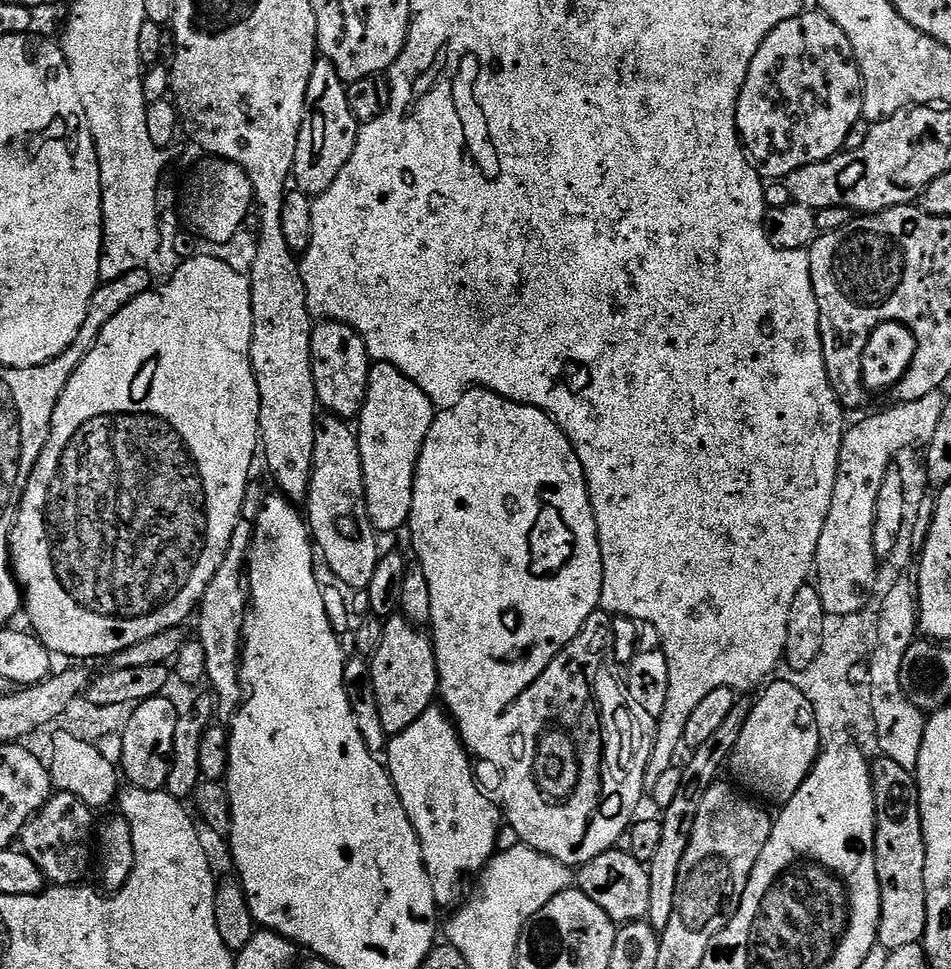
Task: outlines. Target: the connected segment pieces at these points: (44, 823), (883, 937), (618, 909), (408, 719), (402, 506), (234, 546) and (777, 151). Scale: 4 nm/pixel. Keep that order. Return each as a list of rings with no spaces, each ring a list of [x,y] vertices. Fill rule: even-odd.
[[[57,791],[20,832],[18,844],[52,886],[76,886],[90,868],[94,849],[93,809],[70,793]]]
[[[884,755],[871,761],[872,789],[876,807],[876,869],[880,887],[880,935],[879,947],[896,952],[904,946],[920,944],[926,930],[926,842],[922,834],[920,799],[916,789],[916,778]]]
[[[609,850],[598,858],[579,865],[574,884],[586,894],[586,898],[590,898],[590,902],[598,902],[598,906],[602,906],[613,925],[623,926],[643,921],[650,910],[648,869],[638,863],[627,850]]]
[[[397,614],[384,620],[382,642],[370,658],[370,667],[382,730],[388,737],[397,736],[406,730],[406,726],[418,722],[425,710],[433,707],[440,686],[436,647],[432,645],[431,635],[427,631],[405,620],[403,615]]]
[[[373,363],[369,367],[368,393],[358,417],[358,439],[368,517],[377,533],[396,532],[409,523],[416,463],[436,414],[430,398],[394,366]]]
[[[256,478],[249,479],[248,489],[244,495],[243,518],[234,526],[234,534],[230,538],[230,546],[214,574],[210,578],[210,586],[206,586],[204,597],[198,605],[195,635],[200,641],[202,651],[206,654],[206,676],[216,687],[215,699],[218,701],[218,712],[231,718],[242,703],[242,688],[238,657],[242,647],[244,634],[244,618],[250,604],[246,591],[246,565],[249,560],[249,549],[253,545],[253,521],[259,514],[266,492],[260,489]],[[200,616],[200,617],[199,617]],[[220,699],[220,700],[219,700]]]
[[[805,10],[800,15],[782,22],[782,26],[775,28],[766,38],[766,42],[762,42],[758,54],[754,54],[754,62],[750,62],[750,70],[746,74],[746,82],[742,86],[742,94],[738,98],[736,130],[740,133],[740,143],[744,145],[744,151],[748,153],[761,180],[765,182],[784,182],[787,181],[790,174],[794,174],[794,170],[802,170],[806,166],[829,160],[831,156],[837,155],[844,147],[850,128],[862,119],[863,114],[864,83],[860,77],[860,68],[852,58],[850,38],[846,38],[846,34],[842,34],[840,27],[830,17],[824,15],[823,12],[819,10]]]

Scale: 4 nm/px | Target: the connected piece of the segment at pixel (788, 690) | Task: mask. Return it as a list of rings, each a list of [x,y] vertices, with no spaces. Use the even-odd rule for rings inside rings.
[[[775,680],[763,689],[764,697],[756,705],[751,705],[730,757],[730,769],[741,789],[749,788],[744,790],[753,797],[761,796],[756,798],[773,800],[776,806],[783,806],[799,790],[802,782],[806,782],[820,747],[818,722],[806,694],[802,694],[795,683]]]

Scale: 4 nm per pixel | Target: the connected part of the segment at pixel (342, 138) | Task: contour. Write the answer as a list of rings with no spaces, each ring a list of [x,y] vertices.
[[[323,58],[317,59],[310,74],[310,86],[304,99],[304,117],[296,143],[296,157],[292,167],[295,187],[309,198],[320,196],[330,186],[334,178],[342,174],[346,162],[354,154],[358,121],[347,101],[347,87],[338,70]]]

